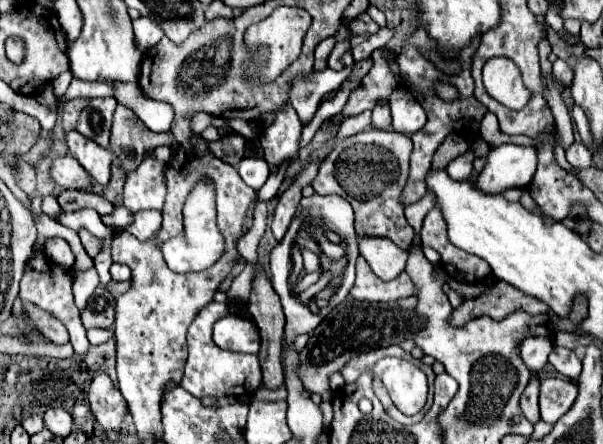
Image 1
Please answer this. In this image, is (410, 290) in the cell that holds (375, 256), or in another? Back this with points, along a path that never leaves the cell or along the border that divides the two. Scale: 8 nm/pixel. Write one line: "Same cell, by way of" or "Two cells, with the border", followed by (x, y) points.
Two cells, with the border (360, 255), (366, 259), (370, 268), (372, 268), (374, 274), (380, 280), (395, 280), (404, 270)

